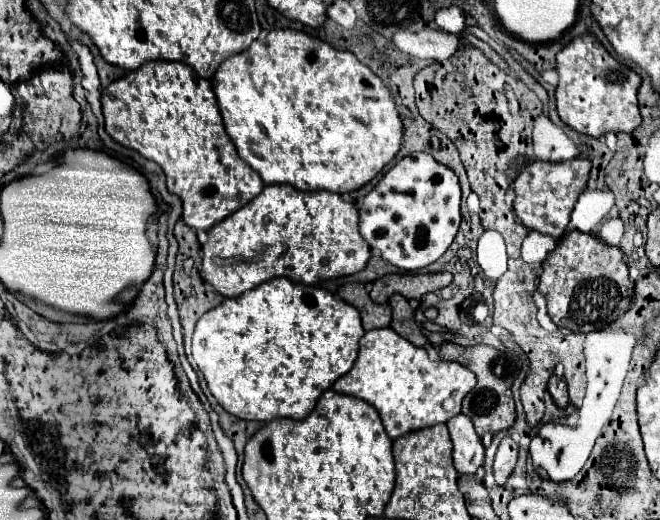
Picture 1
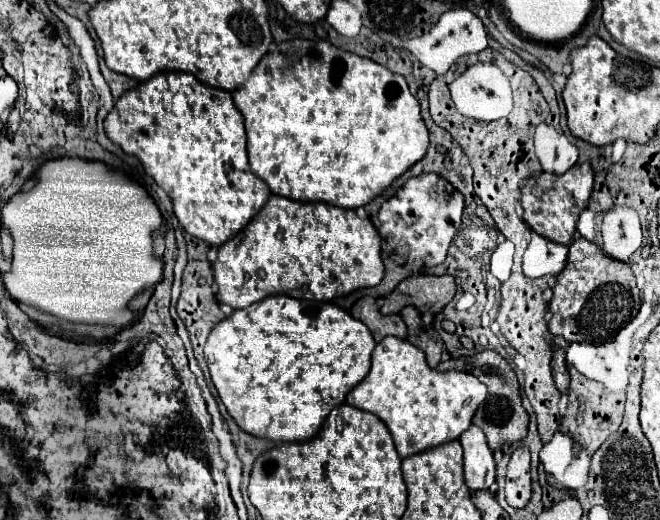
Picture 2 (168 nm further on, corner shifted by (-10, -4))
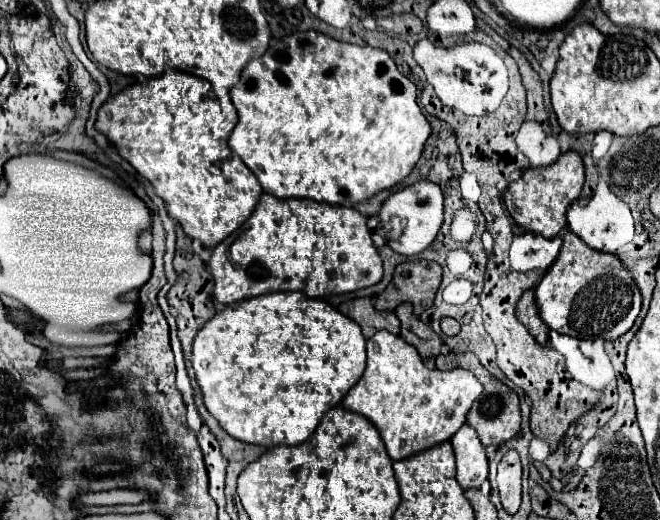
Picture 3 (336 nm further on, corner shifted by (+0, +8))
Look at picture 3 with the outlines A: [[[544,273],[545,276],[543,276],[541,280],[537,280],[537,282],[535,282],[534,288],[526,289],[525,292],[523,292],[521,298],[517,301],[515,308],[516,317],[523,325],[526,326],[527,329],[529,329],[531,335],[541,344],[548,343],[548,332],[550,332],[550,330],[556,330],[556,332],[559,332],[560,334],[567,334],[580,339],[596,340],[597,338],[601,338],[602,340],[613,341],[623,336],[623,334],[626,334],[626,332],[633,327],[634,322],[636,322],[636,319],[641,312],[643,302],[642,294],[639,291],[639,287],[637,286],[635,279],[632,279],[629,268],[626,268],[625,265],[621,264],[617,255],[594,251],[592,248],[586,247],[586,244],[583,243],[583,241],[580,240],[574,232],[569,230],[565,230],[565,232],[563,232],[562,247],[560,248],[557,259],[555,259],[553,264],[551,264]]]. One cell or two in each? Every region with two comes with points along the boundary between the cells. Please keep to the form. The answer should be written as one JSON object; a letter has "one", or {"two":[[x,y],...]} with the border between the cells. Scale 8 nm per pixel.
{"A":{"two":[[534,288],[534,299],[538,313],[542,321],[550,329]]}}

